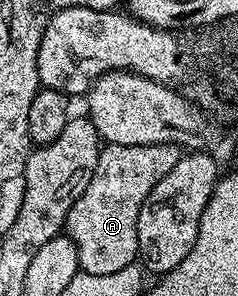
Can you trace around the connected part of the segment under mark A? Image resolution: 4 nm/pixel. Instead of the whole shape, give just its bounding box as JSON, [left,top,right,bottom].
[64,143,182,275]

